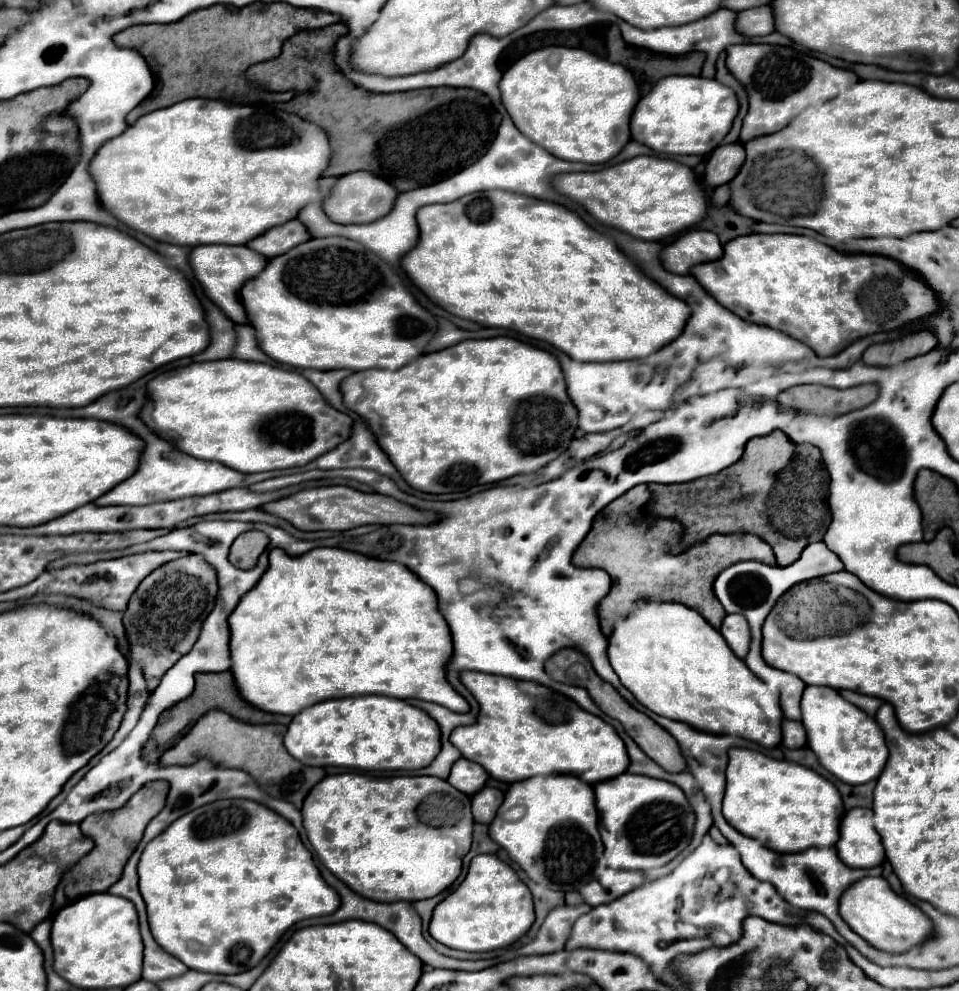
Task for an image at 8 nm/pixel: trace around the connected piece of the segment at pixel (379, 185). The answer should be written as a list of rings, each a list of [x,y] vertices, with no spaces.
[[[355,171],[337,179],[329,195],[323,199],[323,211],[327,213],[327,217],[331,217],[331,221],[371,223],[391,211],[395,197],[397,197],[397,191],[393,189],[393,185],[389,185],[381,177],[375,177],[373,173],[367,173],[367,171]]]

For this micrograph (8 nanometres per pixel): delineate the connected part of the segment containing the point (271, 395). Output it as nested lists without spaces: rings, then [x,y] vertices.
[[[239,359],[193,363],[159,373],[147,383],[147,403],[139,417],[157,437],[167,439],[179,451],[203,461],[217,461],[241,473],[303,467],[351,435],[351,419],[327,405],[321,393],[303,375],[267,363]]]

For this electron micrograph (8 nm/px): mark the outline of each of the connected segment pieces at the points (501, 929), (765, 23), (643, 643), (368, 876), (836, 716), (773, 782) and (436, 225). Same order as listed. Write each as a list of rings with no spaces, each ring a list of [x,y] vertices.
[[[477,855],[465,881],[433,911],[429,933],[435,941],[461,951],[491,951],[517,941],[535,921],[533,897],[519,875],[497,855]]]
[[[763,5],[759,9],[747,9],[739,11],[735,19],[735,29],[743,33],[745,37],[757,37],[757,35],[769,35],[775,31],[775,19],[769,5]]]
[[[653,603],[639,605],[627,619],[615,625],[609,637],[609,661],[623,685],[635,695],[635,699],[649,711],[667,719],[683,721],[699,731],[715,735],[737,735],[747,741],[759,743],[771,749],[781,743],[781,707],[779,693],[769,689],[767,683],[759,681],[747,665],[731,653],[723,635],[713,629],[695,609],[681,603]]]
[[[341,773],[329,775],[319,781],[303,803],[303,827],[307,829],[307,837],[317,851],[319,861],[337,875],[343,883],[347,883],[355,893],[373,899],[373,901],[419,901],[429,899],[445,891],[461,873],[461,859],[467,855],[471,847],[471,829],[473,817],[469,809],[467,795],[463,797],[465,815],[451,827],[429,827],[419,821],[415,809],[423,797],[431,791],[459,793],[447,781],[439,777],[391,777],[391,779],[375,779],[359,773]]]
[[[805,687],[801,713],[801,723],[807,729],[807,745],[831,775],[849,785],[863,785],[879,777],[887,761],[887,745],[873,717],[845,701],[831,687]]]
[[[729,749],[725,819],[743,835],[761,839],[779,853],[799,853],[809,847],[833,847],[845,809],[833,783],[793,761],[767,757],[753,749]]]
[[[495,189],[495,191],[471,193],[471,195],[465,195],[465,197],[457,199],[457,201],[445,203],[445,205],[425,205],[425,207],[421,207],[417,211],[417,225],[419,225],[419,241],[401,259],[401,267],[407,273],[407,277],[411,279],[411,283],[417,289],[421,289],[435,305],[445,307],[445,311],[449,311],[455,317],[475,321],[475,323],[479,323],[483,327],[503,327],[503,329],[517,331],[517,333],[521,333],[525,337],[545,341],[545,343],[553,345],[555,349],[567,353],[571,359],[585,361],[585,363],[589,363],[589,361],[603,363],[603,361],[645,359],[651,353],[665,347],[667,343],[671,343],[673,339],[677,339],[679,333],[683,331],[683,325],[689,319],[689,307],[687,307],[685,301],[679,301],[677,297],[671,297],[665,289],[661,289],[649,277],[645,279],[643,273],[639,271],[639,267],[635,267],[629,257],[619,253],[613,239],[597,233],[583,219],[579,219],[579,215],[575,215],[573,211],[569,211],[569,209],[565,209],[561,205]]]

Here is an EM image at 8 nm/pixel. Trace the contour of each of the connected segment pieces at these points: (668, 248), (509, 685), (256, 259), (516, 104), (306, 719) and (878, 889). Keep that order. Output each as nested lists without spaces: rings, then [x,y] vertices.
[[[691,229],[663,247],[663,267],[671,273],[689,273],[691,267],[723,255],[719,237],[705,229]]]
[[[463,671],[459,675],[461,675],[461,683],[479,701],[479,715],[475,725],[465,725],[455,729],[455,733],[451,733],[451,743],[461,751],[463,757],[483,765],[483,769],[487,769],[487,773],[493,779],[515,783],[535,775],[573,773],[587,783],[597,783],[597,781],[613,779],[627,769],[629,757],[615,729],[609,723],[605,723],[601,717],[581,709],[569,697],[533,681],[519,681],[513,677],[499,677],[499,675],[479,673],[479,671]]]
[[[197,245],[189,253],[189,265],[201,283],[205,295],[221,307],[221,311],[233,321],[233,323],[247,323],[245,309],[239,301],[239,289],[245,281],[251,277],[257,277],[265,267],[265,257],[251,251],[247,245]]]
[[[543,47],[513,63],[499,81],[501,101],[515,127],[565,161],[607,163],[629,143],[629,119],[639,101],[633,75],[585,49]]]
[[[385,695],[343,697],[315,703],[297,713],[285,735],[287,751],[313,767],[421,769],[439,753],[439,725],[421,709]]]
[[[863,877],[861,881],[855,881],[855,885],[849,885],[839,899],[839,913],[867,943],[887,953],[905,953],[923,943],[931,933],[931,921],[927,915],[907,899],[893,893],[883,877]]]

